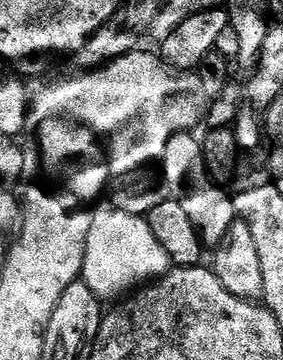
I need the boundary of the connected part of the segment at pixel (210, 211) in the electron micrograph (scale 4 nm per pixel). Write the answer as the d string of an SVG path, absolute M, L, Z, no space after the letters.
M185 132L172 136L166 144L166 150L162 159L164 166L164 178L162 182L165 187L171 186L196 186L188 195L179 199L182 208L186 208L186 216L194 224L194 228L200 233L200 240L205 247L215 248L220 245L220 241L226 236L230 224L236 218L236 213L232 207L232 199L227 189L213 184L213 180L208 175L208 169L204 163L204 147L201 139L194 137L191 133Z

